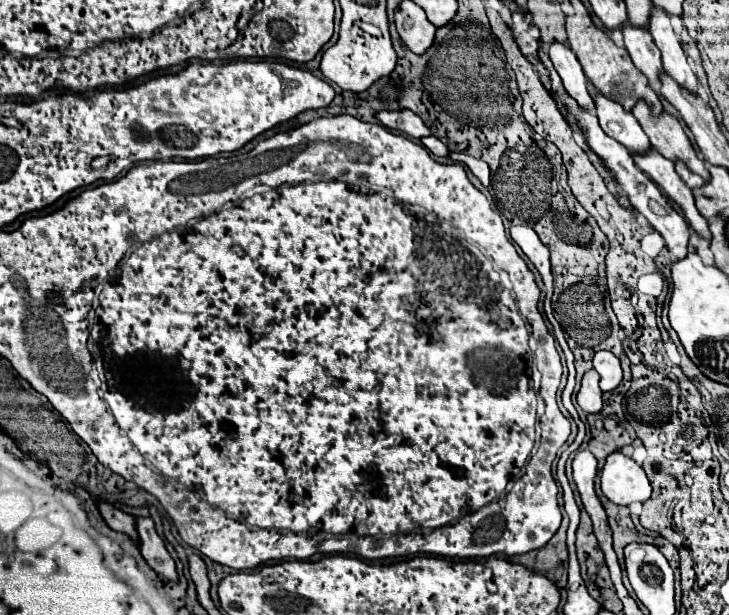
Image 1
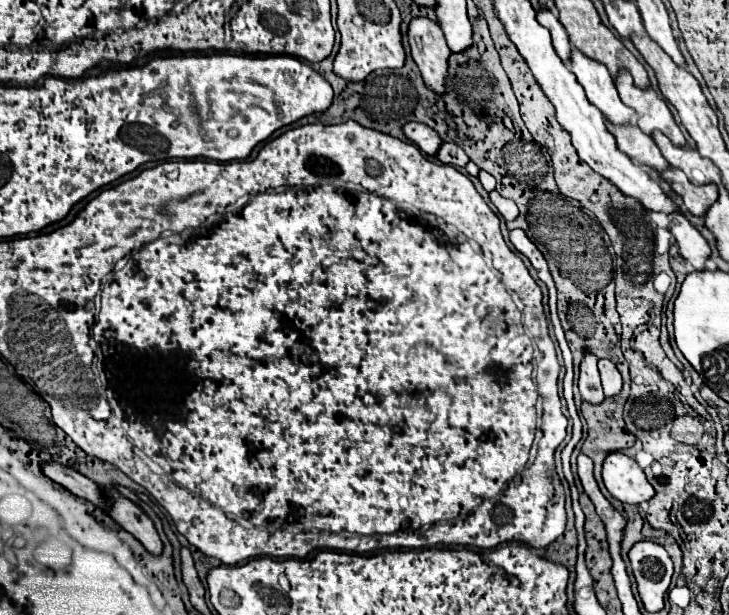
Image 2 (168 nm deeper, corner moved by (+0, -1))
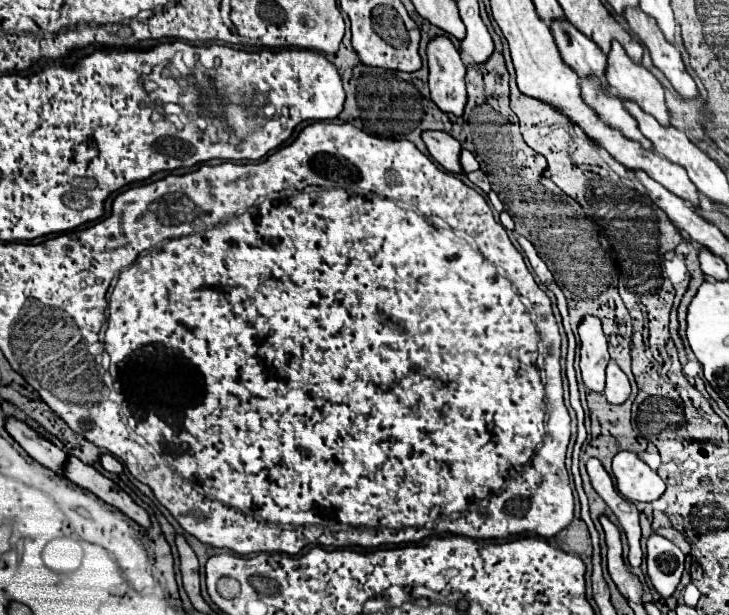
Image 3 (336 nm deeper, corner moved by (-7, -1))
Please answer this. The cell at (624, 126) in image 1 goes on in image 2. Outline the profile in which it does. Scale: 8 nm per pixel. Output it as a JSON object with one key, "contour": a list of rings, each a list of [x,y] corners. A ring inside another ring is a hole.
{"contour":[[[574,48],[570,54],[568,68],[576,76],[576,80],[582,84],[590,104],[594,104],[610,122],[614,124],[630,122],[630,116],[634,112],[620,100],[614,80],[610,72],[604,68],[604,64],[584,56],[580,50]]]}

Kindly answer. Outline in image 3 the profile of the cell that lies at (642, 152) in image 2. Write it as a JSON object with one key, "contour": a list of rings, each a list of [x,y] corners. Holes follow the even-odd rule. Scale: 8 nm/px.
{"contour":[[[581,80],[581,98],[605,124],[609,124],[609,128],[619,130],[625,138],[639,142],[643,148],[653,150],[653,144],[641,134],[637,120],[623,108],[621,100],[615,94],[601,92],[597,80]]]}

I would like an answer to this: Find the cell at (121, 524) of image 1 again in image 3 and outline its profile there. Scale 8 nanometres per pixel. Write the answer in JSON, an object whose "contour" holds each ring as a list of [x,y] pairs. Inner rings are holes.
{"contour":[[[9,418],[5,424],[7,432],[15,438],[15,442],[41,466],[49,468],[51,472],[63,476],[63,464],[67,462],[67,454],[63,450],[59,450],[57,446],[53,446],[51,442],[47,442],[45,438],[41,438],[35,430],[31,430],[27,424]]]}

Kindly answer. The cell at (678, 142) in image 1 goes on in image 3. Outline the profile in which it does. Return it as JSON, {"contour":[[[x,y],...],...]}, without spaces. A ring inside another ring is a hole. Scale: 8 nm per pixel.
{"contour":[[[619,42],[611,44],[607,56],[609,86],[625,100],[635,102],[641,110],[651,114],[659,124],[671,126],[671,116],[665,106],[665,88],[641,64],[635,64]]]}

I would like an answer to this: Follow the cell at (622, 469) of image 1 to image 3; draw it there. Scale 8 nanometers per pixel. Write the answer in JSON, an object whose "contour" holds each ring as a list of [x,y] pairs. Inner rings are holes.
{"contour":[[[633,452],[615,454],[613,476],[621,496],[631,502],[653,502],[665,492],[665,482]]]}

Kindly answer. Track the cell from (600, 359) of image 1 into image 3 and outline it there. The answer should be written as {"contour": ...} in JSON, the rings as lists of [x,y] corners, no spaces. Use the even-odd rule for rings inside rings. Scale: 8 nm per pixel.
{"contour":[[[609,362],[609,366],[607,366],[607,386],[605,386],[603,394],[611,404],[623,404],[631,394],[629,380],[615,362]]]}

